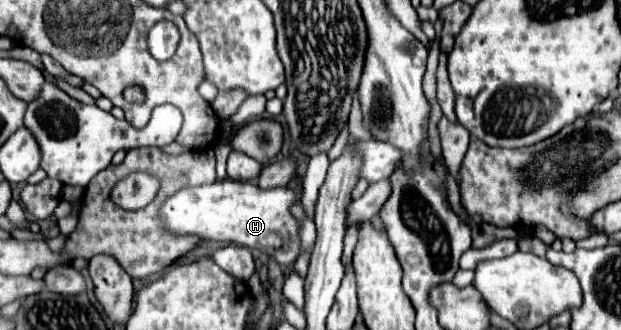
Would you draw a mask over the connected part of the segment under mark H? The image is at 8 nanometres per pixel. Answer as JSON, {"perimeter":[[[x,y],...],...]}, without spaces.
{"perimeter":[[[223,179],[211,185],[187,187],[169,197],[161,207],[161,219],[165,227],[175,235],[199,235],[207,241],[227,241],[241,247],[257,249],[279,265],[293,263],[299,249],[299,221],[291,217],[291,201],[295,201],[295,189],[289,185],[279,189],[259,189],[247,181]]]}

